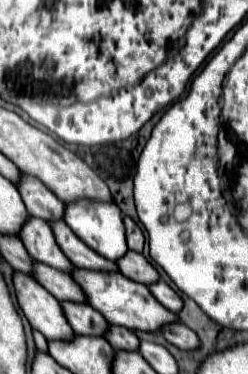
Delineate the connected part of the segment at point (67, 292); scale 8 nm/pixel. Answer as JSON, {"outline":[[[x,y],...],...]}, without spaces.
{"outline":[[[36,263],[36,281],[42,287],[46,287],[58,301],[88,303],[88,297],[80,289],[80,285],[70,275],[64,275],[52,267],[44,267],[42,263]]]}

